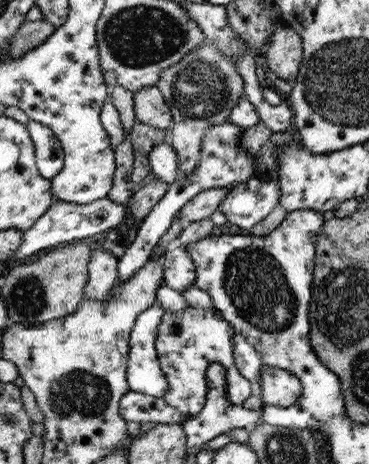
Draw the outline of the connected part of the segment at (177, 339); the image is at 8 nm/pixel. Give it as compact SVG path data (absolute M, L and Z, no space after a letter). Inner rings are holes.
M189 306L183 312L165 312L157 330L159 365L169 385L165 404L175 408L183 421L195 418L204 409L207 396L207 367L213 362L225 366L226 395L232 405L242 405L251 396L251 382L235 366L233 335L235 328L224 320L219 311Z

